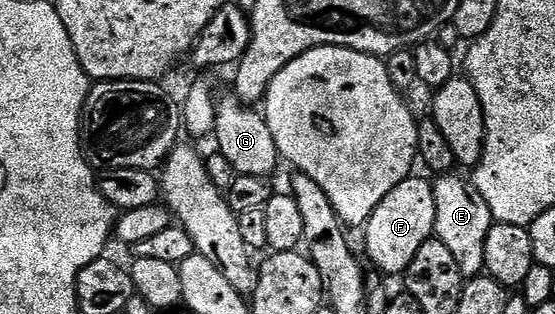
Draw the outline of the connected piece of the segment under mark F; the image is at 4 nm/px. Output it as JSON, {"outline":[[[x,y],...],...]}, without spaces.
{"outline":[[[412,175],[397,183],[397,187],[393,187],[393,191],[389,191],[389,195],[385,195],[381,203],[377,203],[373,215],[362,230],[367,257],[383,273],[396,273],[396,275],[406,273],[421,243],[432,240],[437,215],[433,199],[435,186],[426,176],[423,177]]]}

